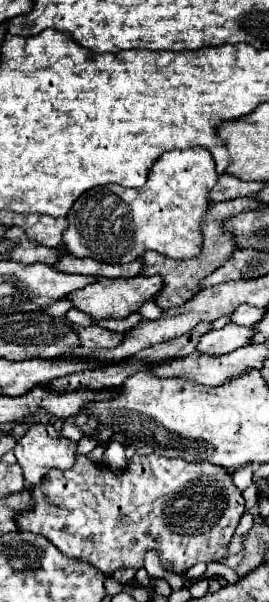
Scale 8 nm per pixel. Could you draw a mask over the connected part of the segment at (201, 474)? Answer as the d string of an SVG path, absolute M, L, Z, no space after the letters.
M157 453L135 455L127 461L121 475L113 473L107 465L95 465L87 455L77 455L71 469L53 469L43 485L31 487L31 497L35 501L33 509L17 517L19 527L47 537L61 553L87 561L105 575L119 569L139 571L147 551L157 551L161 565L175 575L185 575L197 563L219 563L229 555L229 543L245 513L241 489L235 487L225 467L207 461L189 463L185 459L167 459Z

